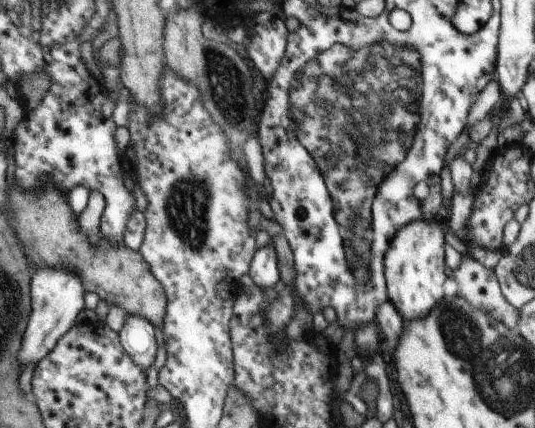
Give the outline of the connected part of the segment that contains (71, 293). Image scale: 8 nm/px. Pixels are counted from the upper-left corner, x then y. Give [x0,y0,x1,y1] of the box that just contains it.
[19,267,86,375]

